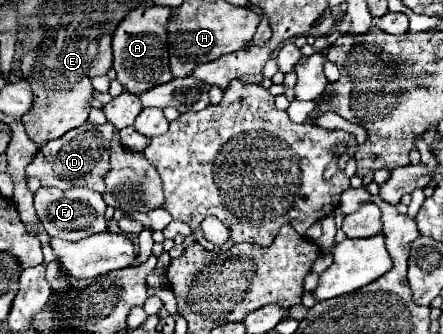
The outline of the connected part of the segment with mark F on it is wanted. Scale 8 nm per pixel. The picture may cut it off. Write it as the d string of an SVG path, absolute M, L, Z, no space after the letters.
M39 188L35 192L35 212L45 226L49 236L57 236L63 240L81 240L91 234L105 232L105 202L99 192L93 192L89 188L71 188L71 190L59 190L59 188Z

